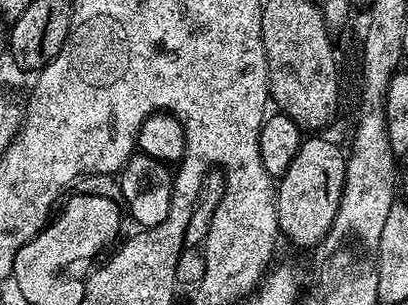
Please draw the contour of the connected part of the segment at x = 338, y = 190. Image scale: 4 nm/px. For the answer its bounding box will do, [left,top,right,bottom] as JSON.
[275,134,347,249]

